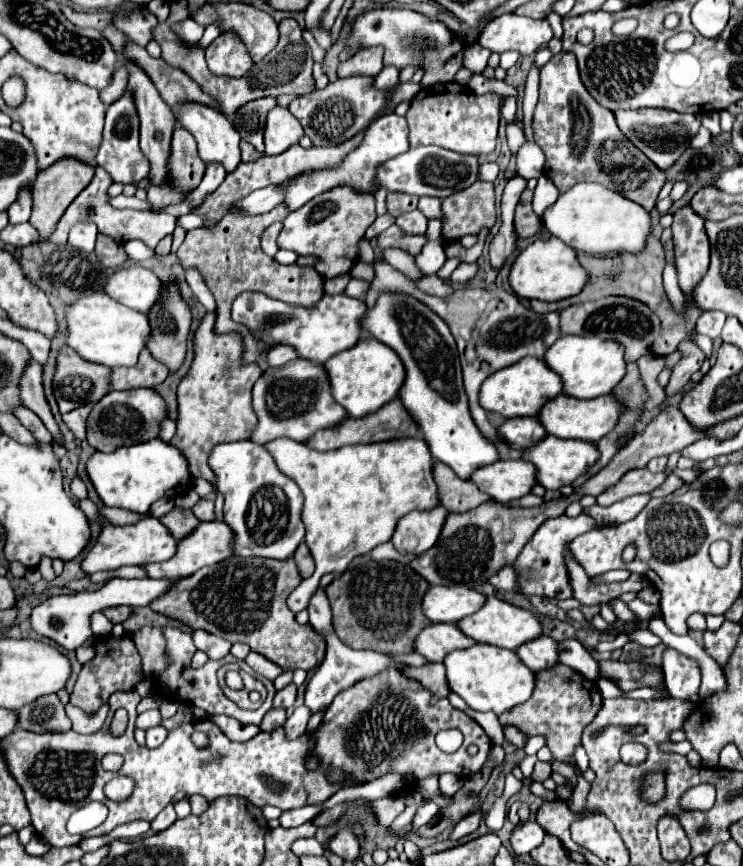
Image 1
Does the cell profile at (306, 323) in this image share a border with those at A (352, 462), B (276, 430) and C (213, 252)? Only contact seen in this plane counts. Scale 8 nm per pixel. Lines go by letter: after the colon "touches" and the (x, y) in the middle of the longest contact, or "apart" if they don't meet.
A: apart
B: touches (310, 360)
C: touches (272, 298)

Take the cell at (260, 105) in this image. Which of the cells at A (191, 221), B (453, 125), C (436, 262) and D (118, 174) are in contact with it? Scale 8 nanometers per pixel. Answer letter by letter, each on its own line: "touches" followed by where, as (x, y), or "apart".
A: apart
B: apart
C: apart
D: apart

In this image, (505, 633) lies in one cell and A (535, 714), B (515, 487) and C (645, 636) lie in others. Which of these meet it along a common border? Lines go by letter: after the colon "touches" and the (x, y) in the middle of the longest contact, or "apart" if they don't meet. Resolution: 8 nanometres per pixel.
A: apart
B: apart
C: apart

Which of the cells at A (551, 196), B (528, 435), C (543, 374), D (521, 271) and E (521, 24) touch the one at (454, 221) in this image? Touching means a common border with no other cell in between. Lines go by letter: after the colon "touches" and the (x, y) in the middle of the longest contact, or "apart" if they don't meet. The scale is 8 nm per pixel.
A: apart
B: apart
C: apart
D: apart
E: apart

